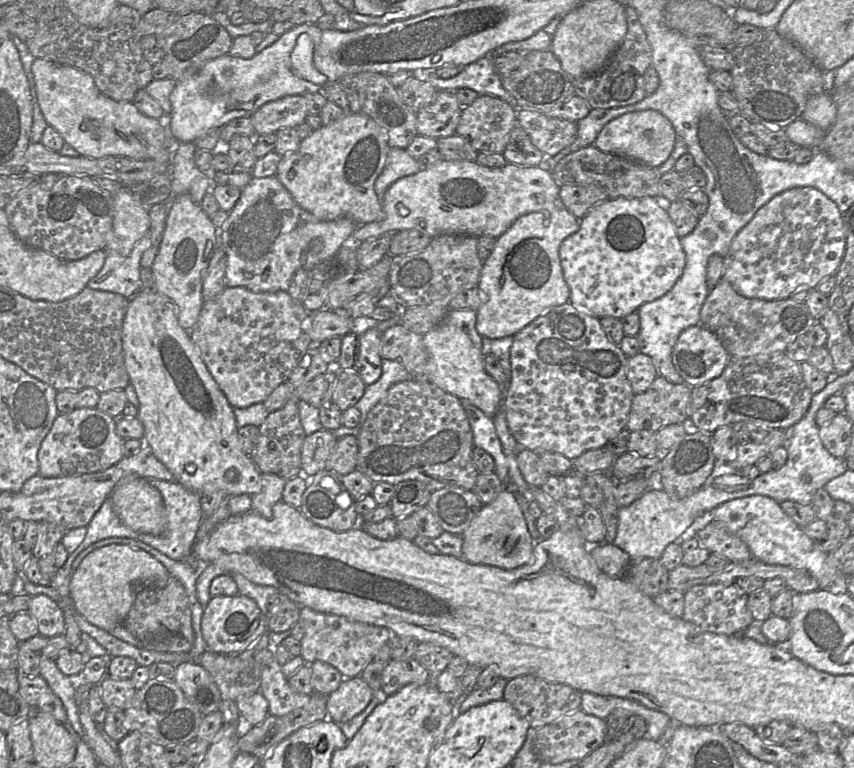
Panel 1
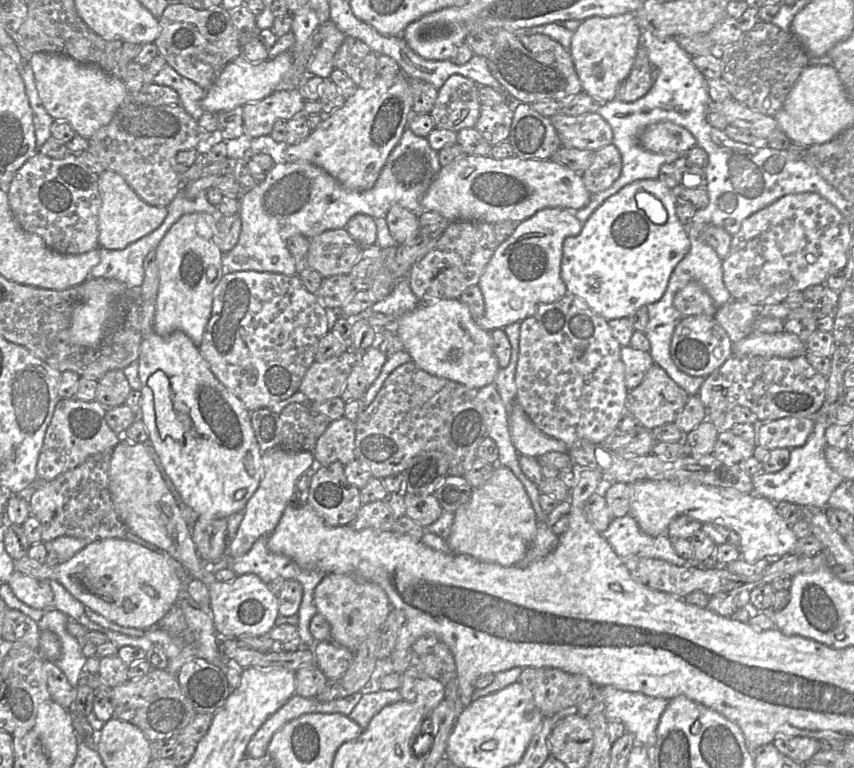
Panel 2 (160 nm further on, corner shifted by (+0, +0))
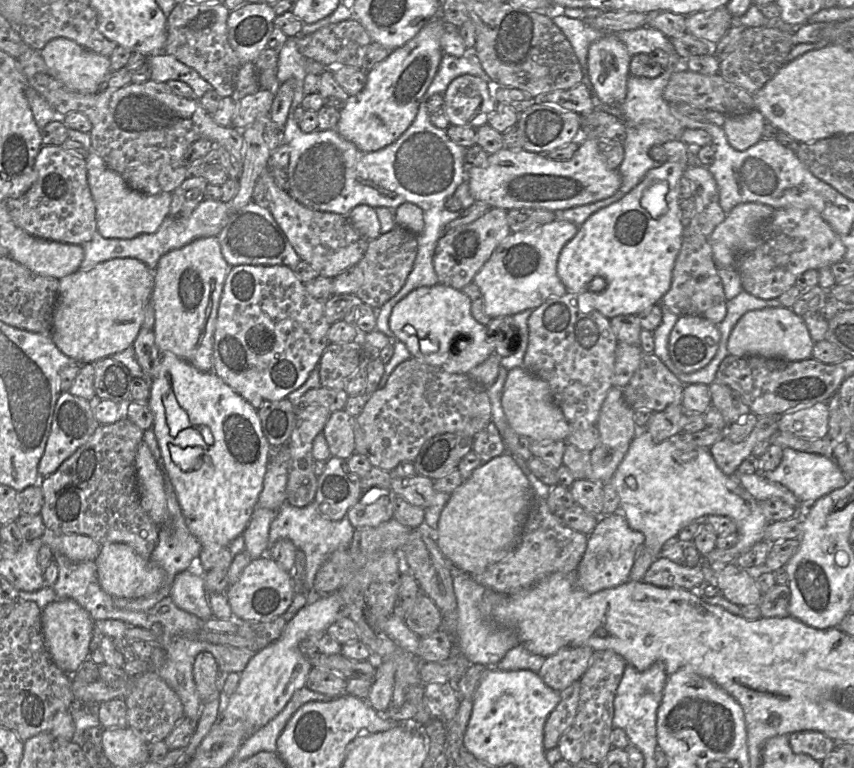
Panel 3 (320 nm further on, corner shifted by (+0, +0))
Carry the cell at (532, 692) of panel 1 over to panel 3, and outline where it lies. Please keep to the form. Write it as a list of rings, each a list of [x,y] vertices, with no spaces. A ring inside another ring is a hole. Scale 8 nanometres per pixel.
[[[587,646],[564,647],[546,657],[537,673],[547,686],[561,692],[581,679],[590,665],[593,652]]]

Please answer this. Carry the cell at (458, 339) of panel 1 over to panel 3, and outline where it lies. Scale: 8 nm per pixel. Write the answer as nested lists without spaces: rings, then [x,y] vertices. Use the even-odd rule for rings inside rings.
[[[441,283],[419,287],[400,300],[389,316],[389,328],[395,338],[406,345],[412,357],[448,373],[468,374],[495,353],[487,325],[477,322],[471,313],[471,299],[462,290]]]

